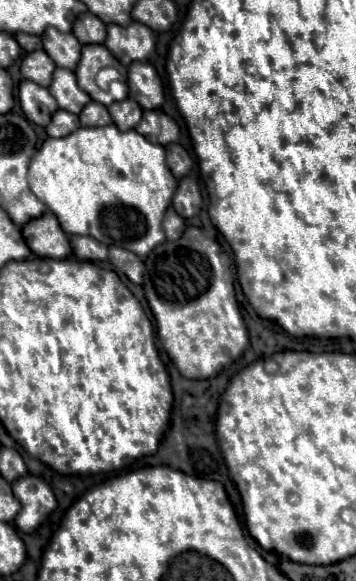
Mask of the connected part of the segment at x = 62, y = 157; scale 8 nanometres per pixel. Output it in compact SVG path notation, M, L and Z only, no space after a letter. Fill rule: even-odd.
M114 123L106 127L80 127L74 133L58 139L46 139L36 151L28 167L30 189L56 213L62 229L74 235L96 237L104 245L120 245L138 257L146 257L160 241L166 241L162 231L162 217L172 201L176 177L166 165L164 147L150 143L144 135L120 131Z

